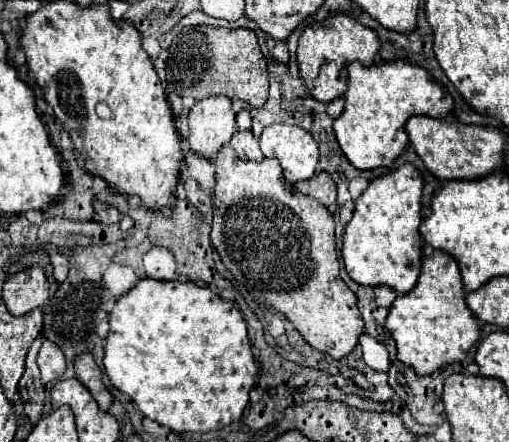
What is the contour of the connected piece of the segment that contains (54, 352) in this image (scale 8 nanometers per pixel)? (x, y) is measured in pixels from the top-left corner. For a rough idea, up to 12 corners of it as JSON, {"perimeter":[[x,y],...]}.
{"perimeter":[[44,340],[38,352],[42,384],[56,380],[66,370],[58,346]]}

